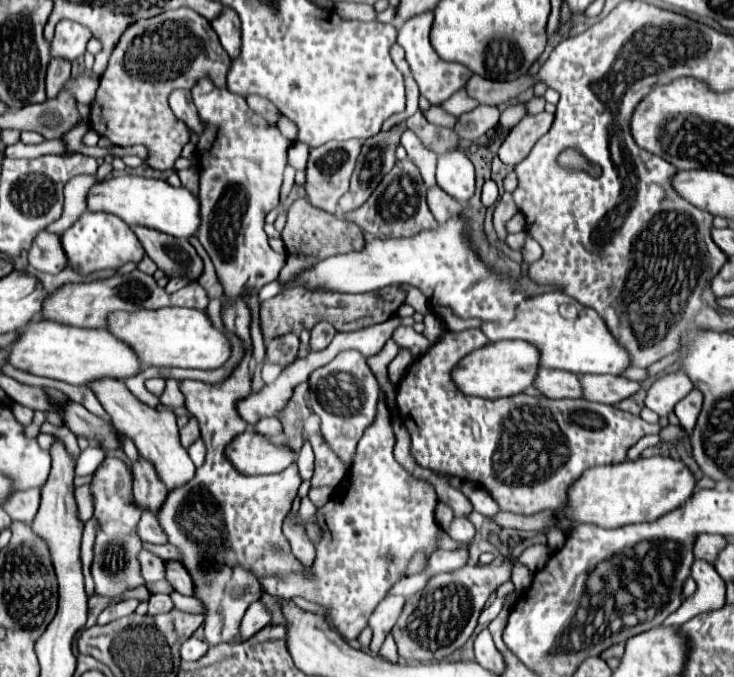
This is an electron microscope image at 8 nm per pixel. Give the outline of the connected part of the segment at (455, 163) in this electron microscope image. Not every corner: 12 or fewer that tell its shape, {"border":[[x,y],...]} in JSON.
{"border":[[464,151],[438,157],[436,181],[460,203],[474,195],[474,165]]}

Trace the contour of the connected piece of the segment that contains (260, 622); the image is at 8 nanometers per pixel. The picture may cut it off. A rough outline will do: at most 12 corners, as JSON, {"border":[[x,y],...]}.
{"border":[[260,601],[252,603],[240,623],[240,637],[246,641],[270,623]]}

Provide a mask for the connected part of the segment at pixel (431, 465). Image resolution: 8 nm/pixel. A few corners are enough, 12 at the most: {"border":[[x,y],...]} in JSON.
{"border":[[446,331],[400,379],[418,465],[502,511],[560,511],[660,423],[586,399],[460,393]]}

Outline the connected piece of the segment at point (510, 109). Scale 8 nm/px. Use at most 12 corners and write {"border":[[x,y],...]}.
{"border":[[508,105],[500,125],[514,127],[526,115],[526,105]]}

